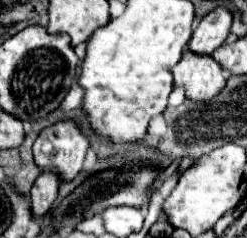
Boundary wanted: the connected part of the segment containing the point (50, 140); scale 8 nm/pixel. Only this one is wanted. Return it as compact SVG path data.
M59 121L39 133L33 143L35 165L55 171L61 181L73 181L81 171L89 141L73 121Z

